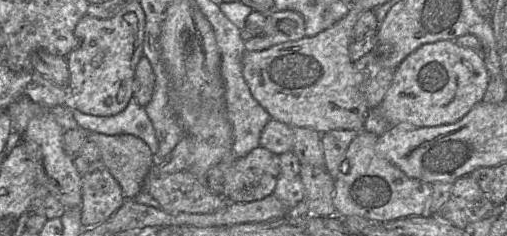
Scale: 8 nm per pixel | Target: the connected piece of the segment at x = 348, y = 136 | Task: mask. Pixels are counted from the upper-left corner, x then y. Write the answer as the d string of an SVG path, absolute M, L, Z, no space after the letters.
M338 129L321 135L325 169L333 178L336 179L349 171L346 153L357 134L358 131Z

